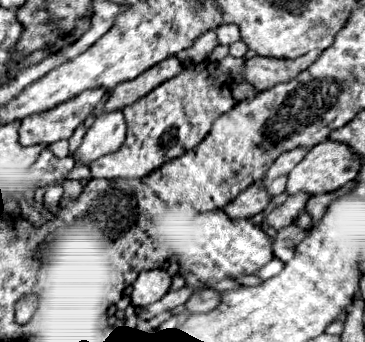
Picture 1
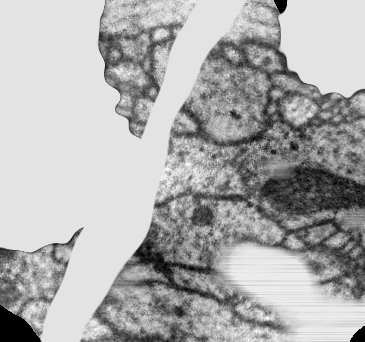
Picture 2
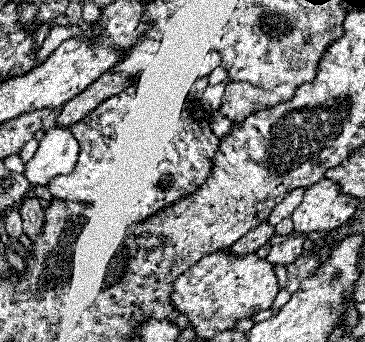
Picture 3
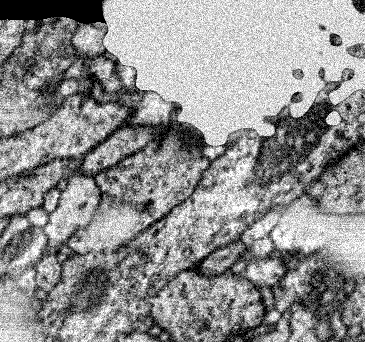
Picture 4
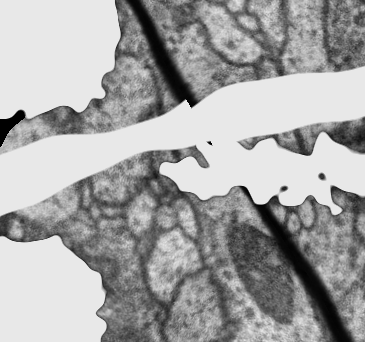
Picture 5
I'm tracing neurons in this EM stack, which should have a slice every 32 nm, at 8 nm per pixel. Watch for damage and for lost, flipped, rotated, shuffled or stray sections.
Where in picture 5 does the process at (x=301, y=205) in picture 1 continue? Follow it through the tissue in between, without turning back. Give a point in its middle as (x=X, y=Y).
(x=139, y=213)

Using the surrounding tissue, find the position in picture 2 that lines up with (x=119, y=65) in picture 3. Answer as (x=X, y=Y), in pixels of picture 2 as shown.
(x=164, y=283)

